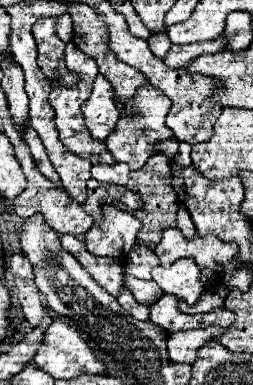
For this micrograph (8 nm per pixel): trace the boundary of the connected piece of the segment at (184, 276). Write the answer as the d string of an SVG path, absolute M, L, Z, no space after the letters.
M181 258L173 266L167 266L167 268L157 266L151 272L151 276L165 294L175 294L175 296L183 298L189 306L193 306L195 300L203 292L199 268L193 258Z

